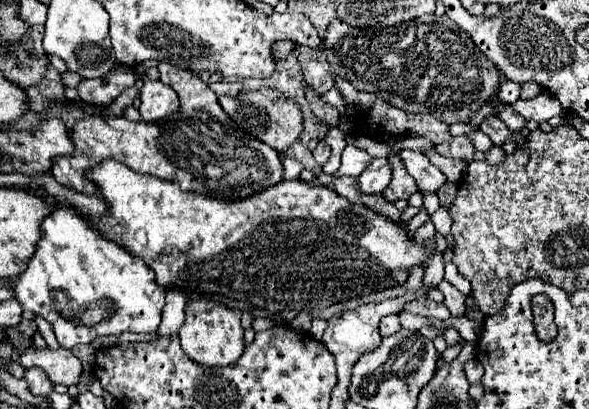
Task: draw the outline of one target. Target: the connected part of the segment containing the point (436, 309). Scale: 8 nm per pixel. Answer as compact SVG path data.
M418 299L418 301L406 303L404 311L414 313L414 315L422 315L422 317L428 317L428 319L442 319L442 321L448 321L452 317L444 303L434 303L430 299Z

